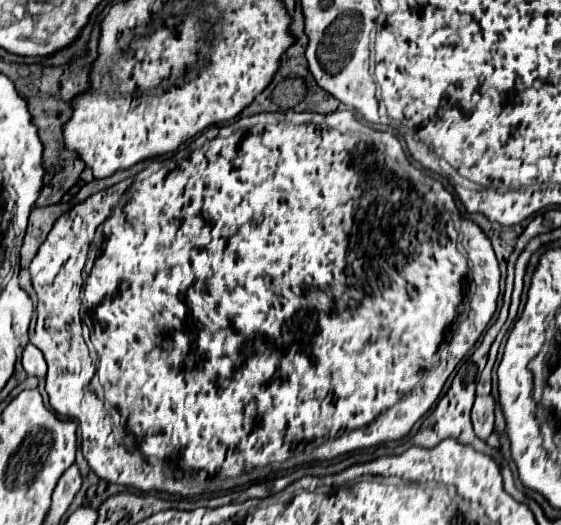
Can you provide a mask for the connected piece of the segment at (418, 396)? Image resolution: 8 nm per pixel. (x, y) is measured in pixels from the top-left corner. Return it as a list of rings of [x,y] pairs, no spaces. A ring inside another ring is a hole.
[[[262,112],[238,120],[238,126],[234,124],[230,132],[224,132],[224,126],[220,130],[206,130],[164,162],[154,162],[152,168],[136,174],[136,180],[134,176],[126,178],[72,206],[54,222],[48,238],[34,256],[29,272],[38,296],[38,322],[29,341],[48,362],[46,392],[50,406],[58,414],[78,420],[82,454],[96,476],[136,490],[142,486],[142,492],[160,490],[182,496],[230,490],[310,460],[332,460],[346,452],[404,438],[414,422],[432,408],[448,376],[488,326],[500,292],[500,270],[490,238],[474,222],[470,230],[470,222],[464,220],[460,224],[466,250],[464,258],[452,234],[452,218],[446,208],[448,198],[450,194],[438,180],[408,162],[394,134],[360,124],[352,112]],[[83,288],[98,290],[98,298],[92,298],[94,310],[91,312],[81,313]]]

